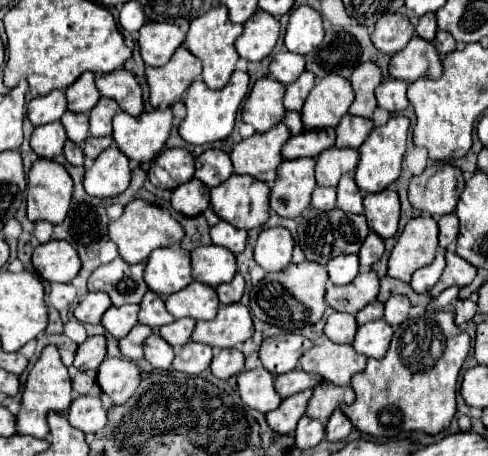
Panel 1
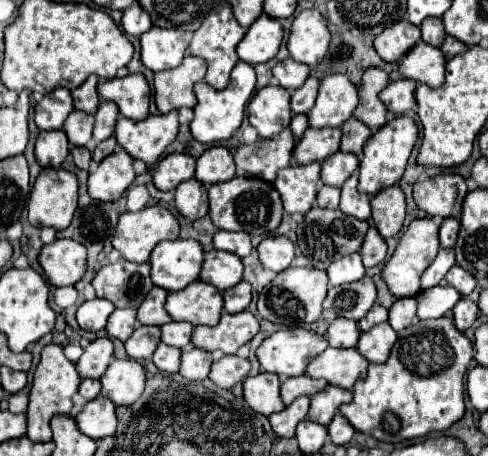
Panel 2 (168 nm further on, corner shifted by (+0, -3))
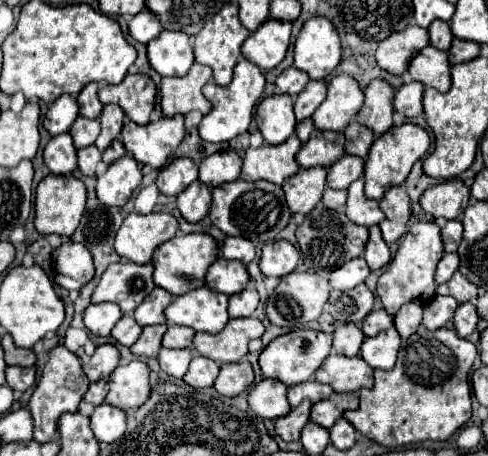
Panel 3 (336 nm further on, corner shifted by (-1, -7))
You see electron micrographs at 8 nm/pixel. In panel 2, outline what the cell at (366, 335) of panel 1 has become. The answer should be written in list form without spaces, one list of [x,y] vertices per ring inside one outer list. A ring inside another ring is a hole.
[[[382,322],[372,330],[362,332],[356,350],[360,350],[360,354],[368,362],[384,362],[388,360],[388,354],[394,342],[396,342],[396,332],[388,322]]]

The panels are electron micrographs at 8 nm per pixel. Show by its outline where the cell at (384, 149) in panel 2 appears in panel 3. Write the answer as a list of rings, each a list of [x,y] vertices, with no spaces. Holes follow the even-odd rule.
[[[411,122],[393,126],[385,134],[377,136],[377,140],[373,142],[373,146],[367,154],[367,160],[365,160],[365,196],[373,198],[373,200],[381,200],[383,194],[391,186],[399,186],[401,182],[405,182],[413,164],[419,158],[423,158],[425,152],[429,150],[429,144],[431,144],[429,134],[421,126],[411,124]]]

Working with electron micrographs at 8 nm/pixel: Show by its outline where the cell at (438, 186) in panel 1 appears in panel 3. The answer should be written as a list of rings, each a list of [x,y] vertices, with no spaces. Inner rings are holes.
[[[453,178],[435,188],[425,190],[421,196],[421,208],[427,214],[433,214],[435,218],[443,216],[447,220],[455,220],[465,212],[469,200],[471,200],[469,188],[459,178]]]

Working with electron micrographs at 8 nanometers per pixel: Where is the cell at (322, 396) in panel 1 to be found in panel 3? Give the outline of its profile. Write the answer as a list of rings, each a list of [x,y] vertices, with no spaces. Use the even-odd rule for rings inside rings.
[[[357,392],[333,394],[325,400],[319,400],[311,408],[311,420],[323,428],[331,428],[337,418],[343,416],[345,410],[355,410],[359,406]]]

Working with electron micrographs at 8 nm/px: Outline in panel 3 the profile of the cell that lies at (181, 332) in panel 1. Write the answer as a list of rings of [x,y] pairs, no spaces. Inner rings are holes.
[[[169,326],[163,336],[163,348],[189,348],[195,332],[185,326]]]

